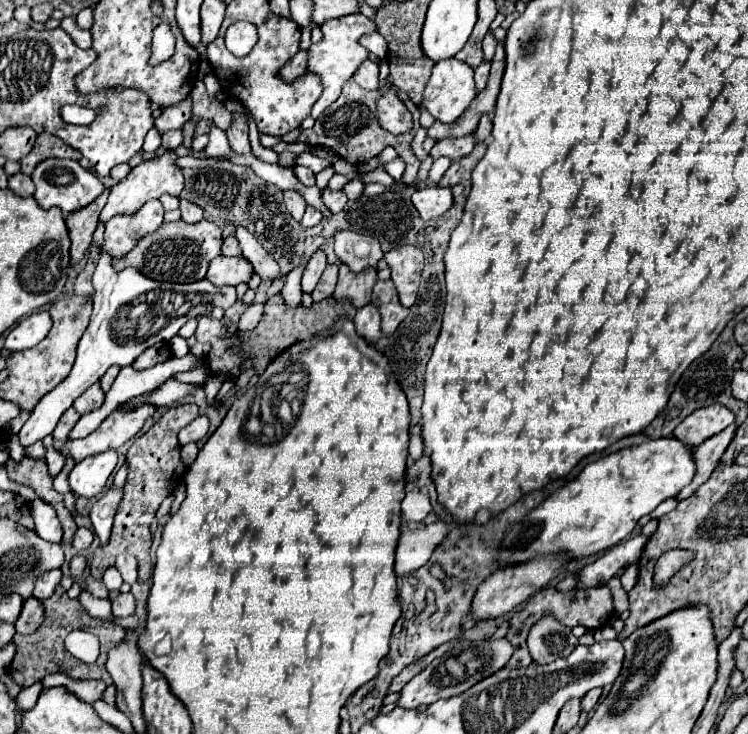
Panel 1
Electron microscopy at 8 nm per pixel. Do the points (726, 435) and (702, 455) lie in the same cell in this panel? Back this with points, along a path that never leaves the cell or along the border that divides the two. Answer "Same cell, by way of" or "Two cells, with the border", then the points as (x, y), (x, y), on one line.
Same cell, by way of (706, 450)

